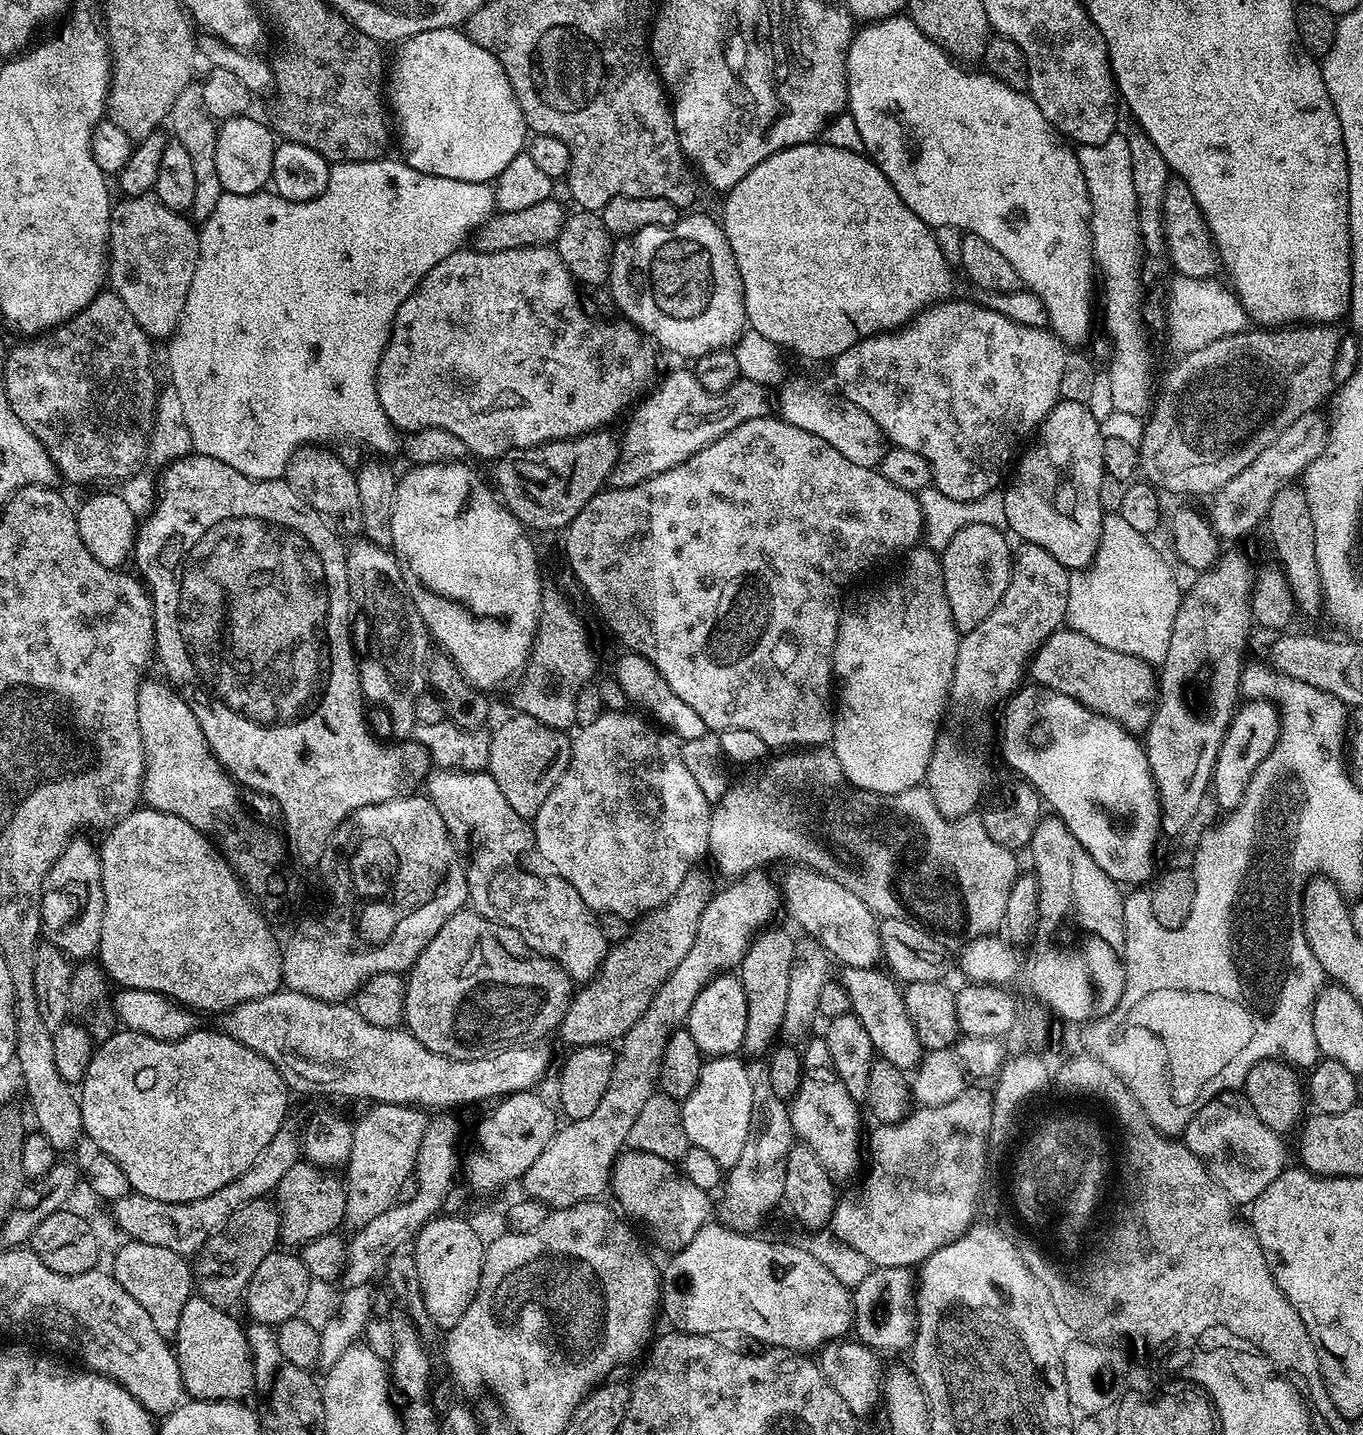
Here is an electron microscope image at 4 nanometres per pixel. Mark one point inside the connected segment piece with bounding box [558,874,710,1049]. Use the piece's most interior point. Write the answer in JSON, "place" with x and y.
{"place":[602,1010]}

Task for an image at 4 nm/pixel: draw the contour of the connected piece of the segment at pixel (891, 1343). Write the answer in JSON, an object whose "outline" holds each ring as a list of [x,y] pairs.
{"outline":[[[873,1267],[852,1292],[855,1339],[881,1354],[911,1349],[916,1336],[916,1284],[912,1268]]]}

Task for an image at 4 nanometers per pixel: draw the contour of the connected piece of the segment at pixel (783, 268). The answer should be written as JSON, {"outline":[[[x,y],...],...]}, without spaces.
{"outline":[[[823,142],[799,144],[776,152],[770,158],[758,162],[738,186],[727,189],[724,200],[724,220],[722,227],[730,242],[730,250],[738,262],[738,270],[744,287],[744,305],[748,315],[748,324],[758,334],[770,338],[781,349],[789,348],[800,356],[809,356],[812,360],[831,362],[842,355],[850,346],[868,336],[879,336],[887,332],[895,332],[905,324],[916,319],[925,309],[944,302],[952,293],[952,268],[944,257],[944,248],[936,241],[937,233],[929,228],[902,198],[898,198],[898,190],[890,186],[886,174],[878,170],[878,166],[867,155],[850,150],[838,150],[838,146],[830,146]]]}

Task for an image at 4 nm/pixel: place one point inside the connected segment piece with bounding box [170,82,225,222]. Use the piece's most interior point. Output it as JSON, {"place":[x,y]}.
{"place":[194,127]}

